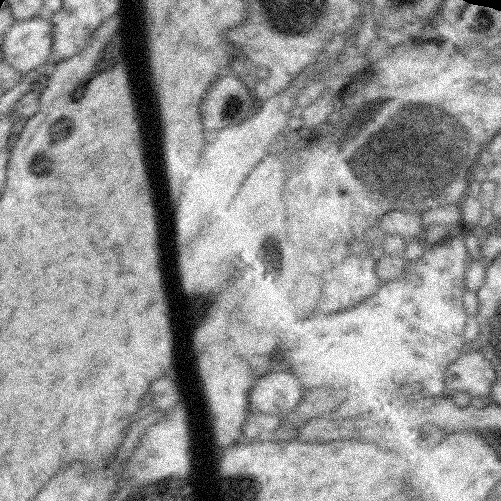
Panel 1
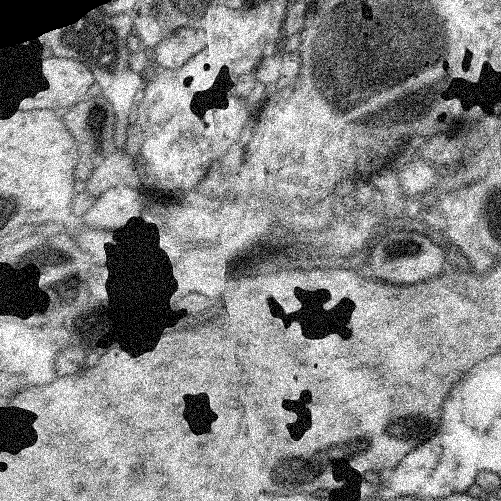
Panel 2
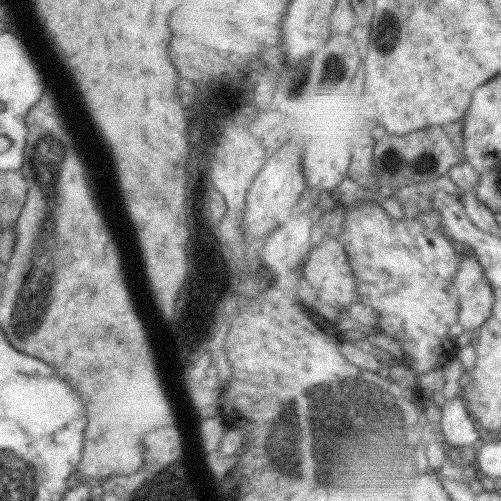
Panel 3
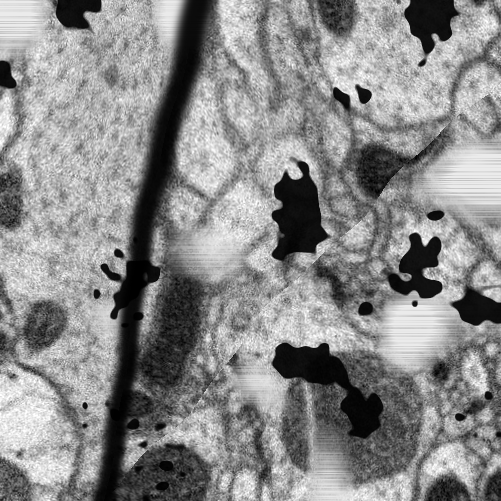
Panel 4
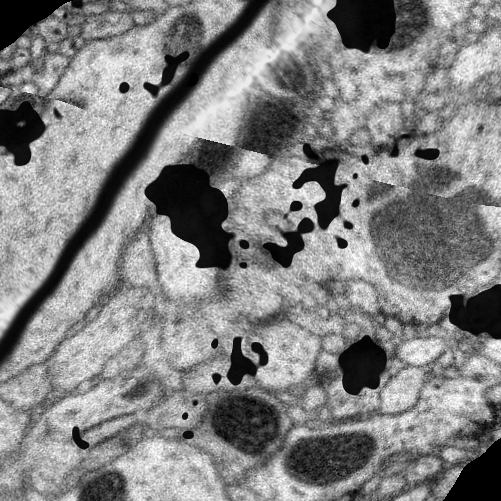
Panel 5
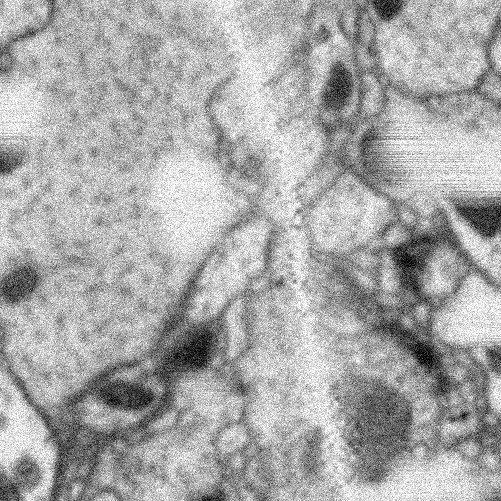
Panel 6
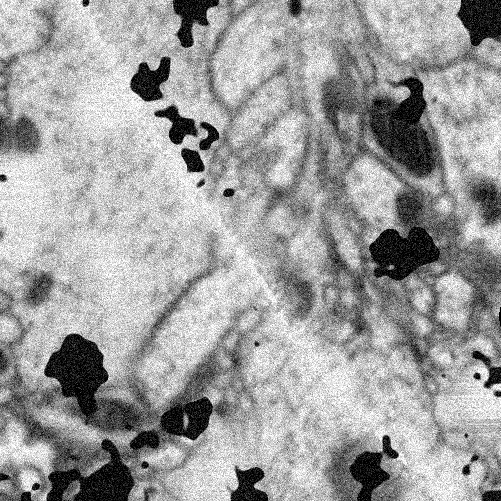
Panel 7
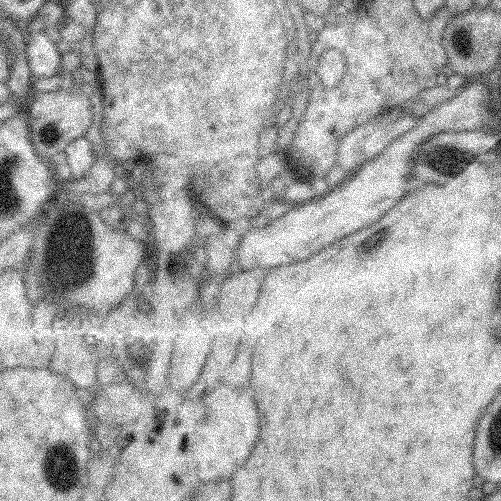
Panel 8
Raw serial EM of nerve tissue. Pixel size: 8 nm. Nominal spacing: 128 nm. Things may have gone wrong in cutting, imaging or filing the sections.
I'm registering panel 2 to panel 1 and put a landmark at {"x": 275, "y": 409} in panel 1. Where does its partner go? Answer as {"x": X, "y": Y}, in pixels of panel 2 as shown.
{"x": 98, "y": 191}

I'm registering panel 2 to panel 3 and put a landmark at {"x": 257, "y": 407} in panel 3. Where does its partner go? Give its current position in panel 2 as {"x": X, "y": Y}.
{"x": 374, "y": 147}

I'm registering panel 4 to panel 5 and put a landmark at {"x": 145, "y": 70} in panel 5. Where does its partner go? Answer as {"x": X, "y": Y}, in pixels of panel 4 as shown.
{"x": 42, "y": 277}

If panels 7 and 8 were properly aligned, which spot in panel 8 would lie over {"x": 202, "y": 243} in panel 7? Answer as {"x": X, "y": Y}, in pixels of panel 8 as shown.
{"x": 265, "y": 305}

